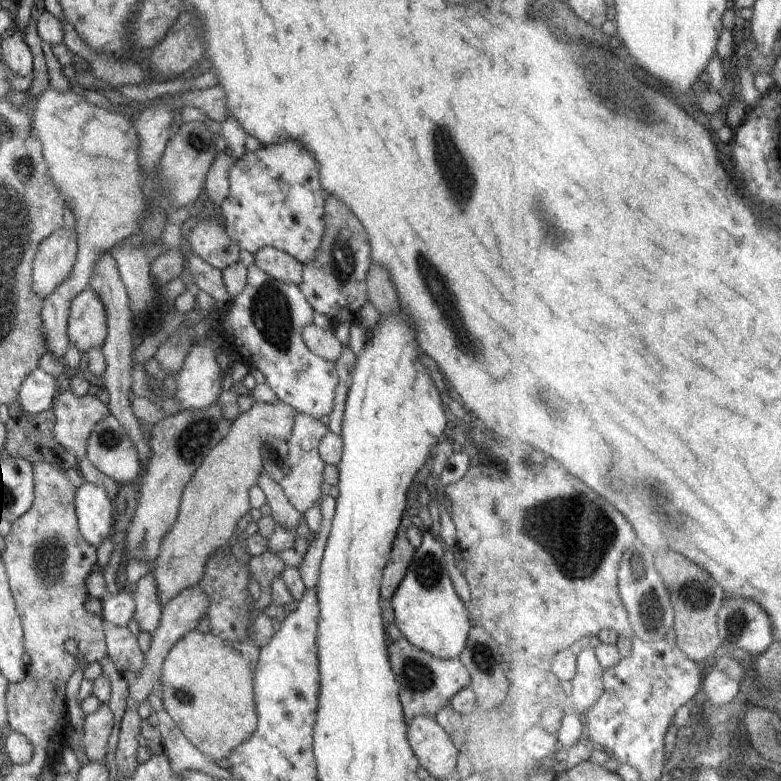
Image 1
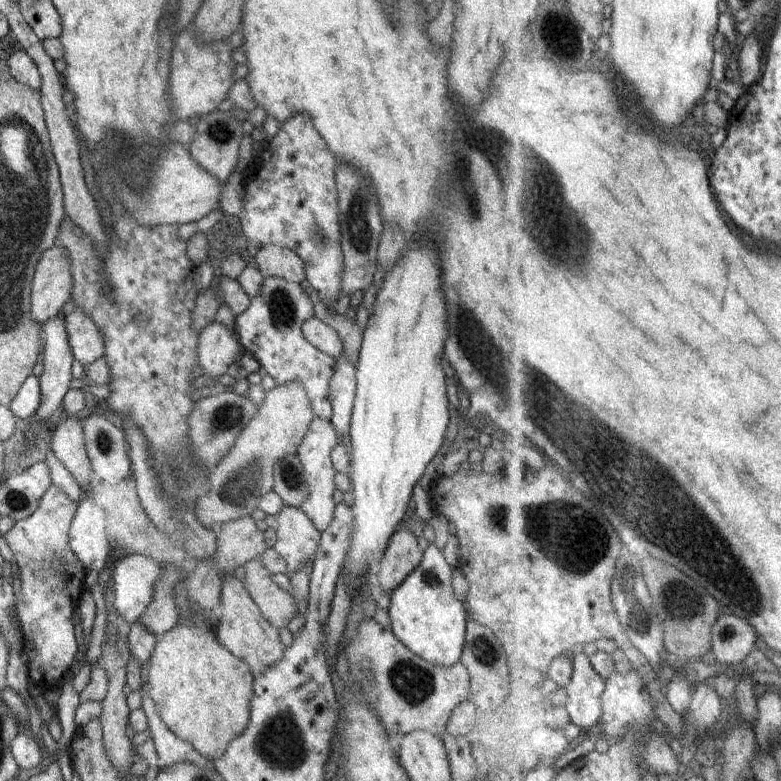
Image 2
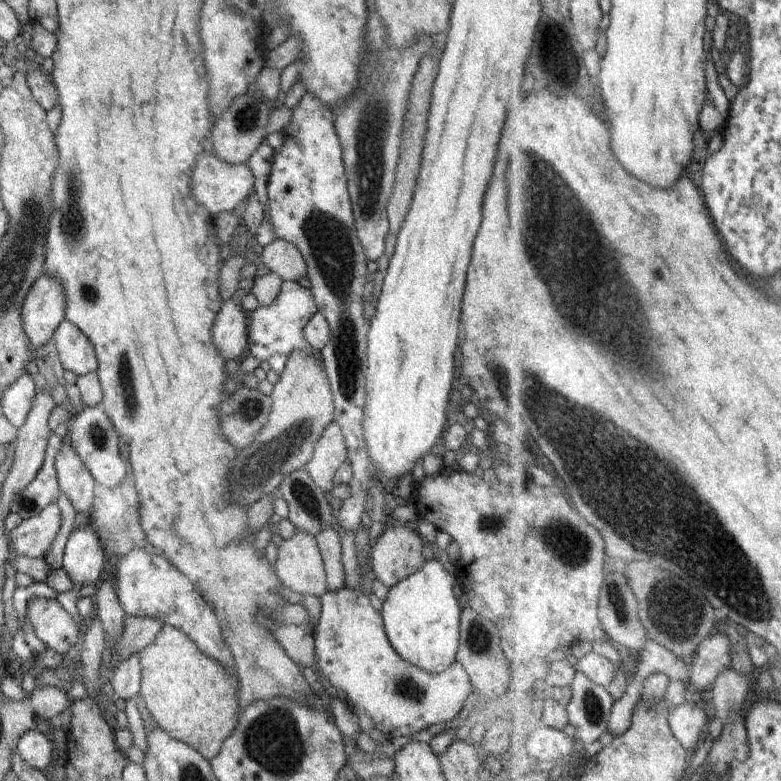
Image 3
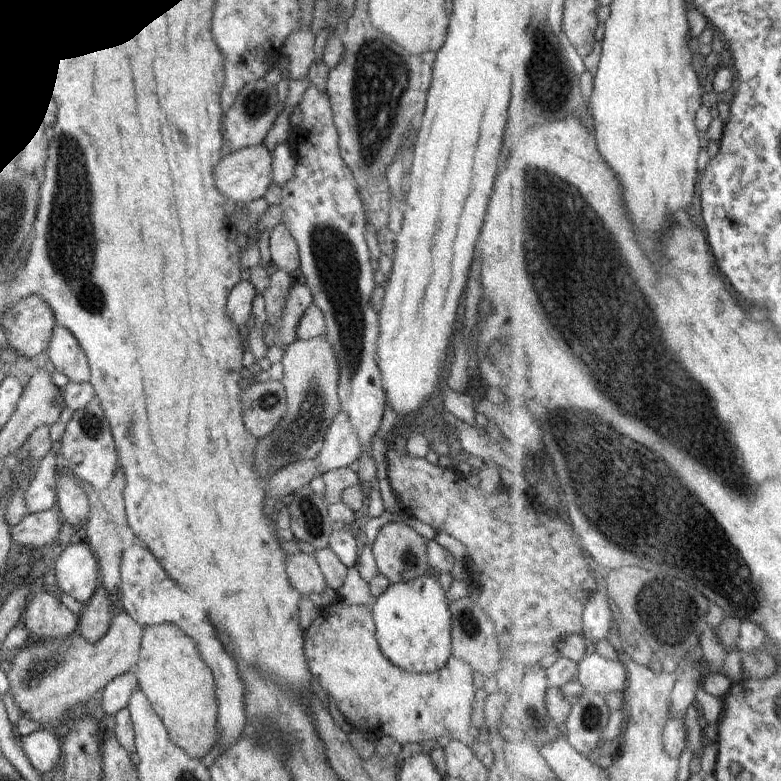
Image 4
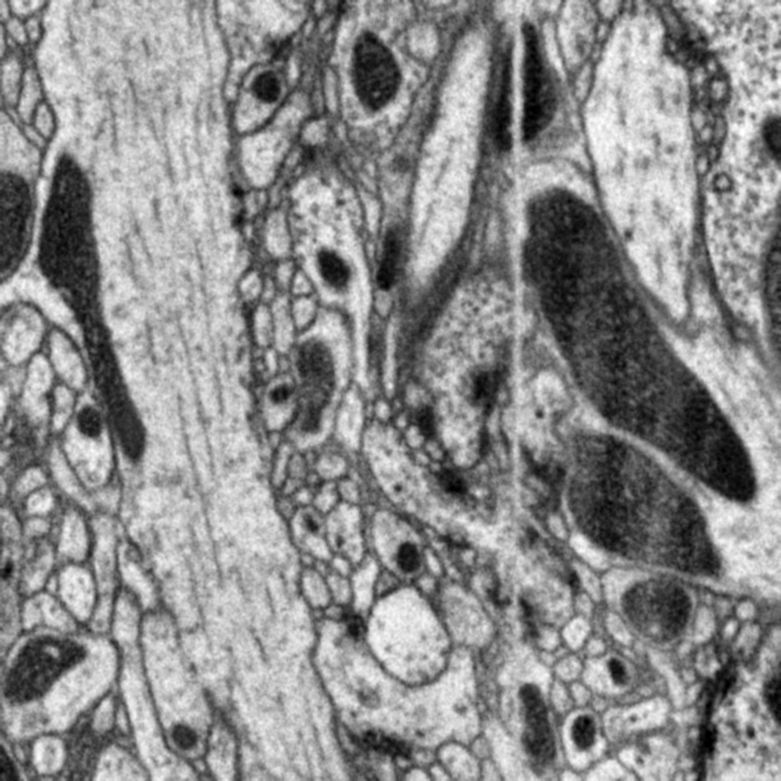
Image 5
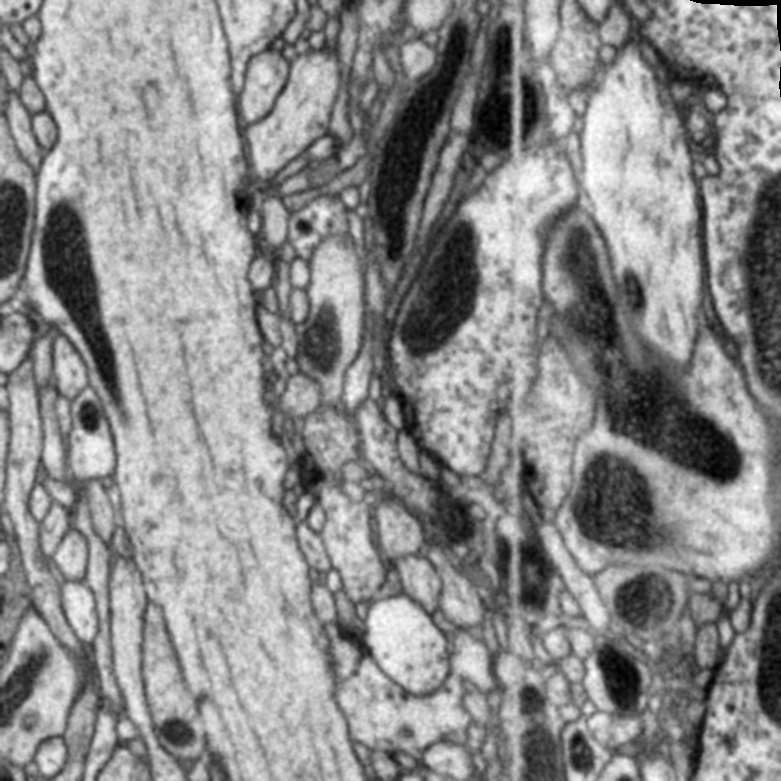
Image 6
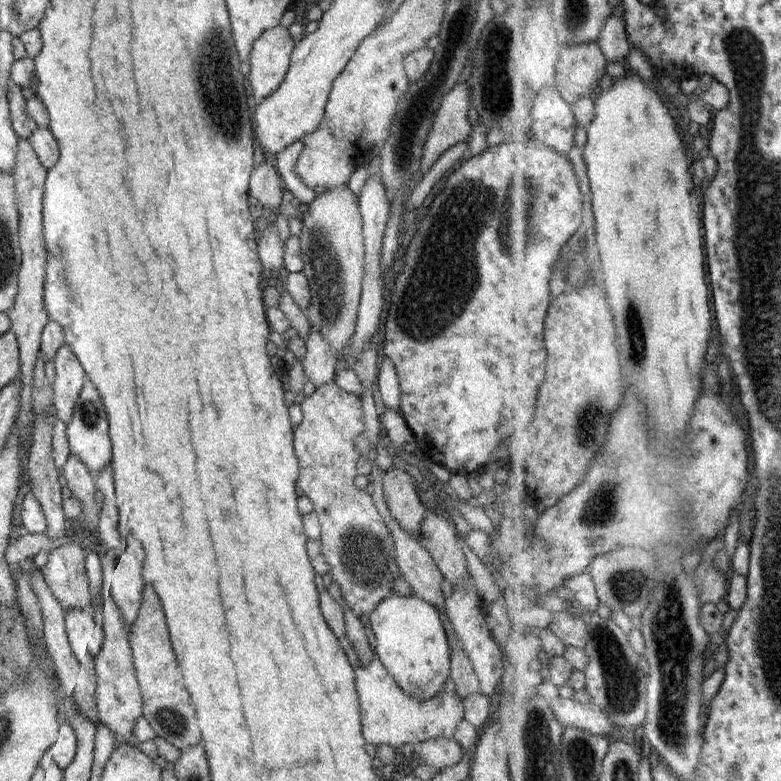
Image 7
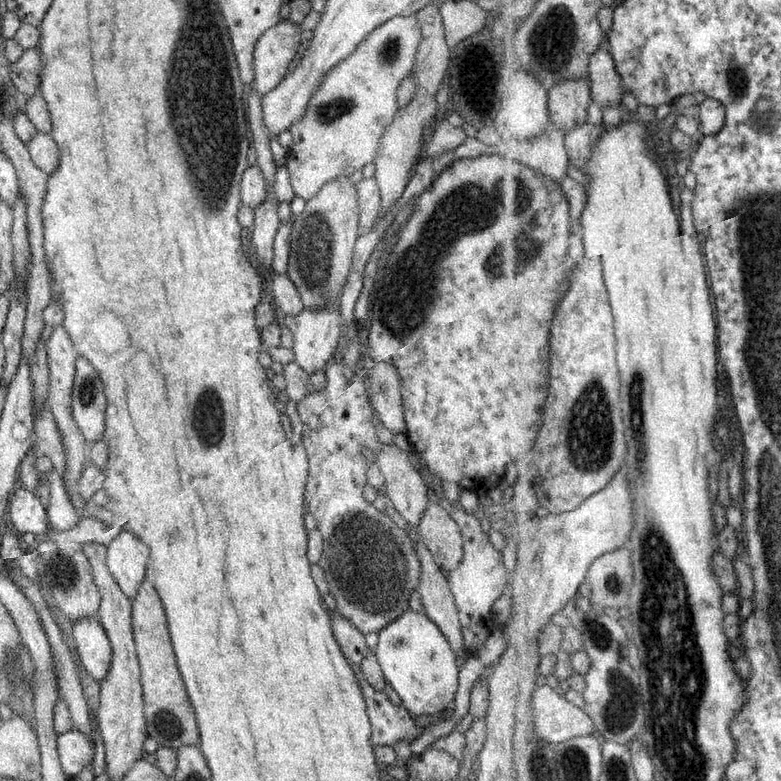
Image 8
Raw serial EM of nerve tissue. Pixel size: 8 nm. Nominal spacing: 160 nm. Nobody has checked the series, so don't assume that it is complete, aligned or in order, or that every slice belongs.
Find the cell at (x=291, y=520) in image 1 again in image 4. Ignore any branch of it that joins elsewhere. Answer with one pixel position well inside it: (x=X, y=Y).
(x=303, y=570)

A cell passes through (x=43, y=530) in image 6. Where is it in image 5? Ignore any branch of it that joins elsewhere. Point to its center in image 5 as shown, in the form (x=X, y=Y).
(x=39, y=562)

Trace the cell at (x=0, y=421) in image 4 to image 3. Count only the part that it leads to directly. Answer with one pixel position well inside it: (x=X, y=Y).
(x=18, y=401)

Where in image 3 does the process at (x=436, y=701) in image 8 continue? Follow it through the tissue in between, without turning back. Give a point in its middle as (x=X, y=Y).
(x=422, y=617)

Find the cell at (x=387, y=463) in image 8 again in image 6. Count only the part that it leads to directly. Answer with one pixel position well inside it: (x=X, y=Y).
(x=401, y=534)

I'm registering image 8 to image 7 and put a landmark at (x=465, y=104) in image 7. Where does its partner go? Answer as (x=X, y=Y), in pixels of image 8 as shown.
(x=455, y=118)

